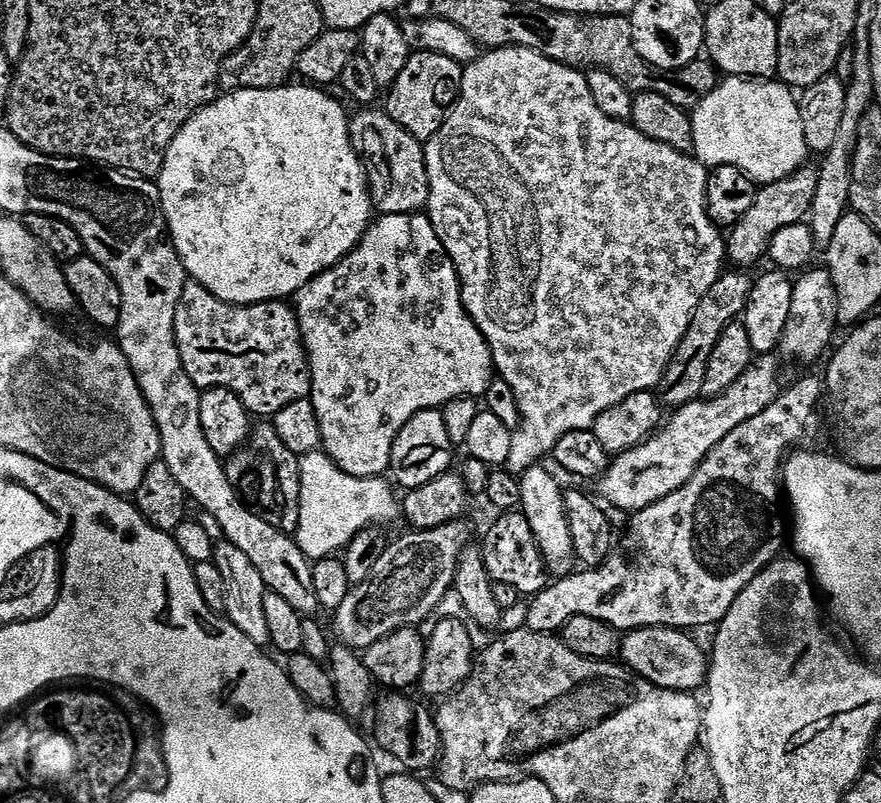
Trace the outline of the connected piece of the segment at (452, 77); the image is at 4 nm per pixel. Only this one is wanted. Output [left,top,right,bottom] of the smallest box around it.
[387,52,464,141]

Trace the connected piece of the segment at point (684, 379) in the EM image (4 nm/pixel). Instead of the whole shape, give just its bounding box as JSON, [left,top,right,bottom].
[658,270,753,410]

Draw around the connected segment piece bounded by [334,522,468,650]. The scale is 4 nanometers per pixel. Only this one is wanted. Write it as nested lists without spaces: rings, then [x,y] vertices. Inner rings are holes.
[[[464,522],[443,524],[425,532],[408,530],[405,533],[387,545],[368,580],[352,587],[346,594],[346,602],[334,609],[335,639],[343,647],[363,650],[374,646],[374,642],[386,638],[386,634],[394,630],[419,625],[419,620],[439,609],[442,598],[453,591],[456,564],[468,536]]]

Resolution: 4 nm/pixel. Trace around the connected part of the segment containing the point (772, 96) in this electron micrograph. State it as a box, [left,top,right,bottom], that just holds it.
[691,76,809,186]

